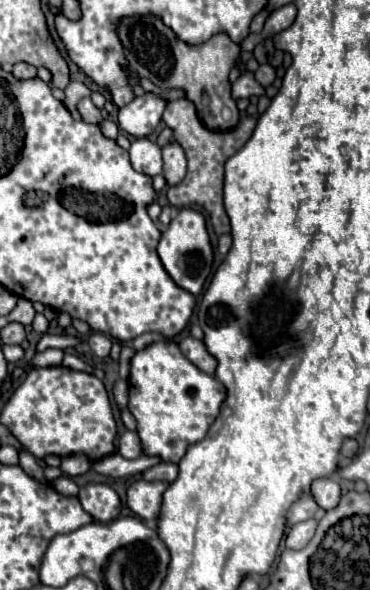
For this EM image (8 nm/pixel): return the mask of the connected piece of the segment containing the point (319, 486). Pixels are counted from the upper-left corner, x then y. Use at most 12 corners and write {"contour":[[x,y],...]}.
{"contour":[[333,477],[315,479],[311,495],[323,509],[339,503],[341,489]]}

